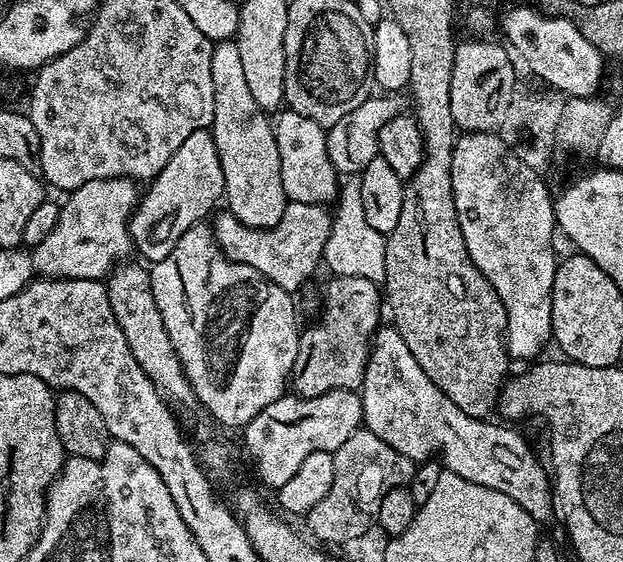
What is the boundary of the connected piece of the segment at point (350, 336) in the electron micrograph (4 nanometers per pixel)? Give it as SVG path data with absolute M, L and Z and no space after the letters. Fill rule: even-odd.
M341 275L329 280L320 320L301 330L298 357L290 376L291 390L302 399L330 393L335 387L359 388L368 367L370 344L382 323L382 291L374 281Z

